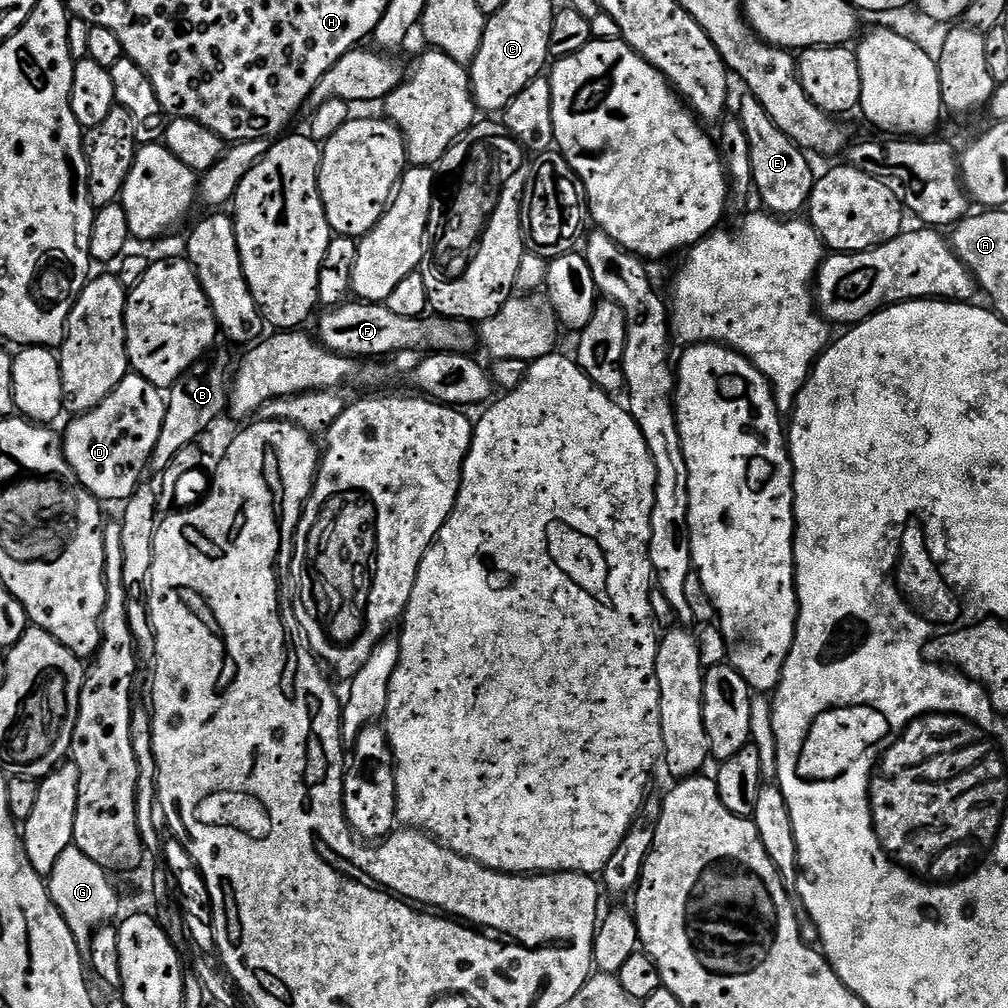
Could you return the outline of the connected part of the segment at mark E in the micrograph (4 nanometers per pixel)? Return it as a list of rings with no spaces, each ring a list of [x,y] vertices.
[[[744,94],[740,100],[738,118],[742,122],[742,130],[746,130],[746,142],[750,142],[750,163],[754,166],[755,195],[769,213],[781,218],[792,218],[803,213],[812,196],[814,175],[809,153],[800,148],[778,126],[774,126],[774,118],[762,110],[762,106],[750,94]]]

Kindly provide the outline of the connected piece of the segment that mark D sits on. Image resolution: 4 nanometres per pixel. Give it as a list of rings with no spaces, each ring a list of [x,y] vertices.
[[[129,374],[122,378],[120,385],[101,404],[94,406],[94,410],[79,413],[72,418],[68,429],[62,432],[64,457],[66,462],[70,462],[74,474],[82,482],[82,486],[86,486],[86,490],[90,490],[90,494],[94,494],[96,499],[101,502],[107,502],[107,500],[127,502],[131,499],[149,471],[167,410],[168,401],[161,389],[146,382],[146,378]]]

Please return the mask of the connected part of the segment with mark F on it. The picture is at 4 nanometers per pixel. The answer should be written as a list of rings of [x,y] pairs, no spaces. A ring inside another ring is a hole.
[[[345,302],[336,308],[321,311],[318,339],[325,348],[340,356],[392,356],[395,352],[462,352],[475,353],[478,348],[478,328],[470,320],[451,320],[449,316],[425,314],[402,318],[388,308],[387,303]]]

